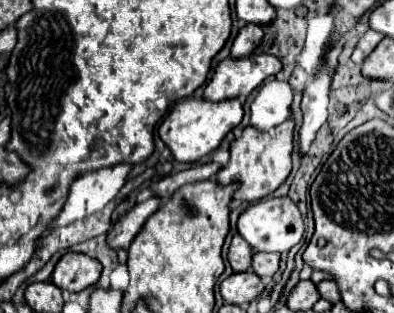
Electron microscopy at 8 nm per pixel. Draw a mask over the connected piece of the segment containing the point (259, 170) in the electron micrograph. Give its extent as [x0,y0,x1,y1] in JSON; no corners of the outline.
[214,119,294,203]

